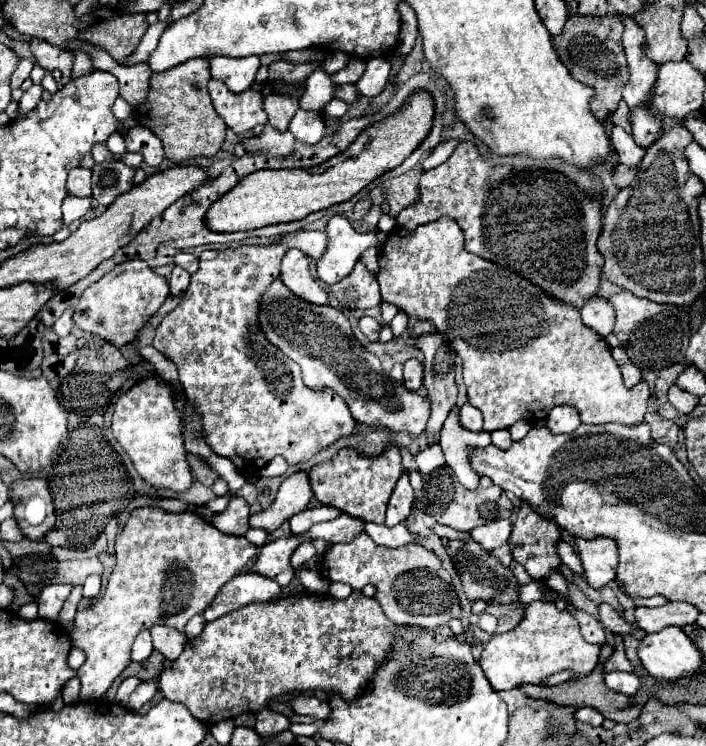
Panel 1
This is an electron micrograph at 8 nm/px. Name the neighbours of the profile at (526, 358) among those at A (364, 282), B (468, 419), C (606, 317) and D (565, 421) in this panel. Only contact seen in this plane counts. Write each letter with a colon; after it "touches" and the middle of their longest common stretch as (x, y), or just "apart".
A: touches (379, 290)
B: touches (480, 411)
C: touches (590, 327)
D: touches (569, 406)

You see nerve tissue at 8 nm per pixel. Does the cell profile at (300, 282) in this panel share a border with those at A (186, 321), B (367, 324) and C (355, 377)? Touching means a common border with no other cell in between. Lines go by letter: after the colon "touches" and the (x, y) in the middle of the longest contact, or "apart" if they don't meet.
A: touches (286, 252)
B: apart
C: touches (299, 297)

